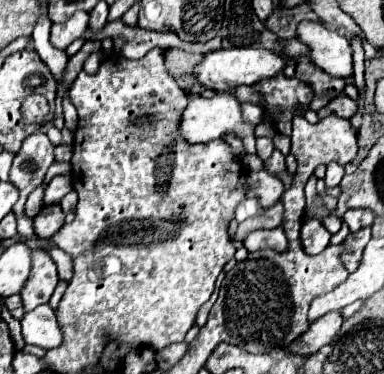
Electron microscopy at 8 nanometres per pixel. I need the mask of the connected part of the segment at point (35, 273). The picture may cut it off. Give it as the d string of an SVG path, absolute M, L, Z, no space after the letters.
M33 250L33 264L31 274L21 288L21 300L25 312L37 308L39 304L47 304L55 286L57 286L57 266L45 250Z

